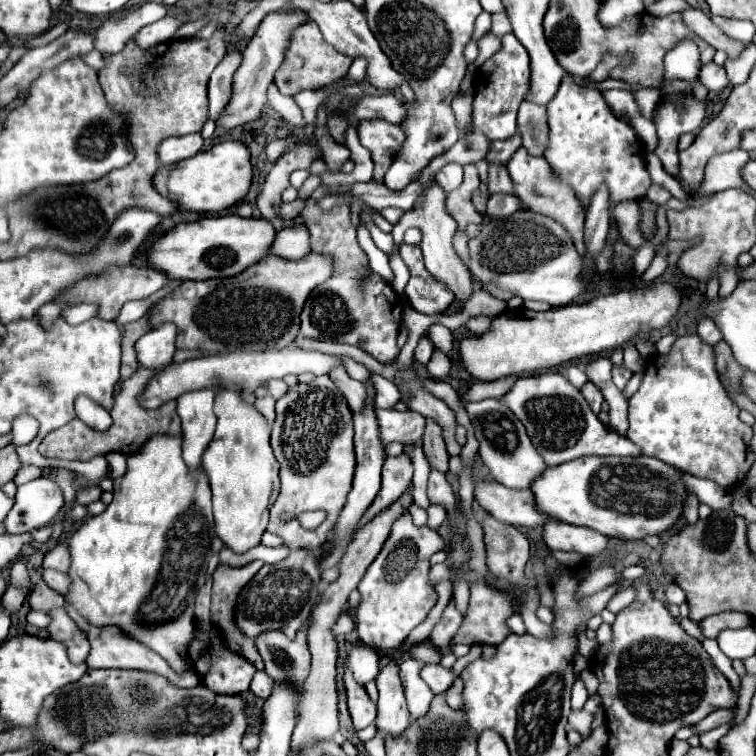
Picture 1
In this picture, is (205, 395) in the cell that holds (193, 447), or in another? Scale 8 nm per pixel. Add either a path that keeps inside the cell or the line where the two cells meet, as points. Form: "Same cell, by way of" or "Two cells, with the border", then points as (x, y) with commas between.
Same cell, by way of (193, 441)

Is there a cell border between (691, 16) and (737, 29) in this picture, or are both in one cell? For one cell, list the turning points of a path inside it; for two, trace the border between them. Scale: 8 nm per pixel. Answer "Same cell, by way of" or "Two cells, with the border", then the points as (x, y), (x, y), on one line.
Two cells, with the border (711, 18), (712, 22), (715, 23), (715, 25), (726, 36), (729, 36), (730, 38), (745, 43)

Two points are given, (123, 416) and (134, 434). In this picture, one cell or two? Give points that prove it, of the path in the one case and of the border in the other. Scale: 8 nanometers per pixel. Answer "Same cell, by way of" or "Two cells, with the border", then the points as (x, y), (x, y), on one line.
Same cell, by way of (130, 425)

